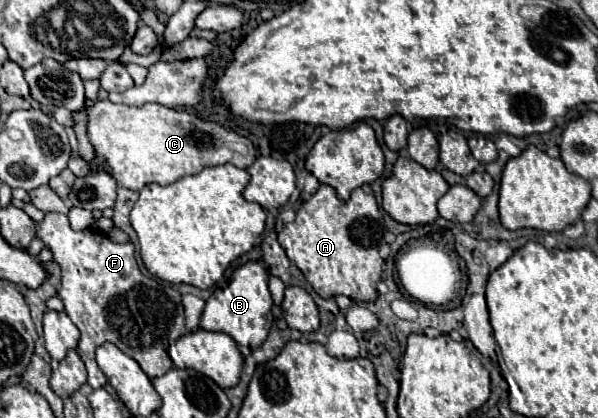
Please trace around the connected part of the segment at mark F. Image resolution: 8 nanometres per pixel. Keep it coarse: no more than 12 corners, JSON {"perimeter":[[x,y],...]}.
{"perimeter":[[47,213],[37,235],[61,265],[93,389],[105,341],[149,379],[173,369],[181,295],[139,271],[131,241],[73,231]]}

